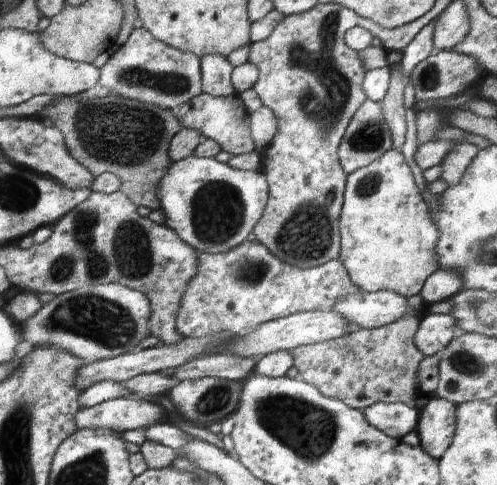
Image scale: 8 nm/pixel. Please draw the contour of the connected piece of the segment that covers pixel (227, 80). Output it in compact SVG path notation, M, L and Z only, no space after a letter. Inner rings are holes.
M214 53L201 58L202 91L214 97L236 94L232 85L233 66L223 55Z

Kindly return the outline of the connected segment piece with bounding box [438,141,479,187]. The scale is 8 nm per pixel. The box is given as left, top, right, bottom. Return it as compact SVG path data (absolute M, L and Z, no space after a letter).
M463 141L455 142L455 148L449 153L448 157L440 164L442 168L442 177L448 186L460 184L463 180L466 170L478 155L479 148L474 144L468 144Z

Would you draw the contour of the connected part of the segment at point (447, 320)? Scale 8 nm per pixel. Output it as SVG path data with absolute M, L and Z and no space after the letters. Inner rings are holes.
M423 313L414 342L425 357L438 353L458 334L456 320L450 314Z

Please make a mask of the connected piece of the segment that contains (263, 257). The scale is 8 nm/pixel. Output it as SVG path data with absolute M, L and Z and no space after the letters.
M247 239L240 244L240 246L235 247L234 249L224 252L224 253L198 253L198 261L197 261L197 270L196 275L189 282L188 290L186 290L184 294L184 298L182 298L182 304L180 306L180 310L178 312L176 326L178 333L183 338L207 338L218 335L219 333L228 333L230 335L238 335L242 331L249 330L252 327L258 327L263 323L268 323L275 319L280 319L282 317L286 317L289 315L294 315L295 313L301 311L316 311L320 309L328 310L330 309L338 299L340 299L343 295L349 295L350 293L354 293L357 291L362 291L358 286L354 285L352 281L350 281L348 270L345 269L345 266L342 265L342 262L339 259L330 260L329 263L318 266L311 267L308 269L302 269L286 262L282 261L280 258L276 257L262 241L252 240L249 242Z

